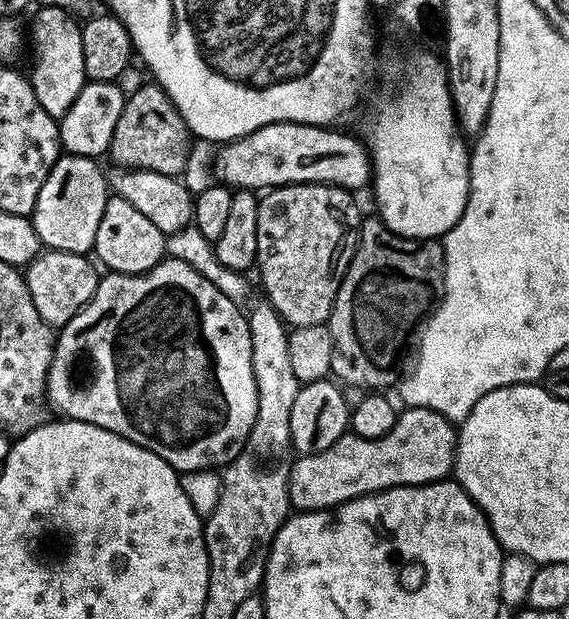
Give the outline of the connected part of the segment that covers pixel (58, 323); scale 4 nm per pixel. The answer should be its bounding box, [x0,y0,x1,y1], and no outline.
[26,250,101,329]

